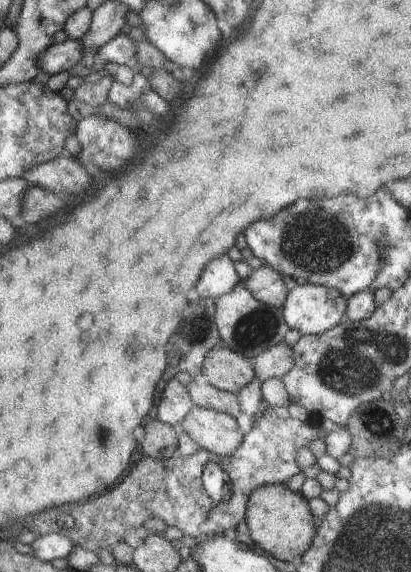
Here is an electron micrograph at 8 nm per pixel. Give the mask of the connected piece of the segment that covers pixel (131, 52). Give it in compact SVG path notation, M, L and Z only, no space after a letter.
M118 33L99 48L100 59L132 68L134 73L145 71L137 57L137 42L128 33Z

